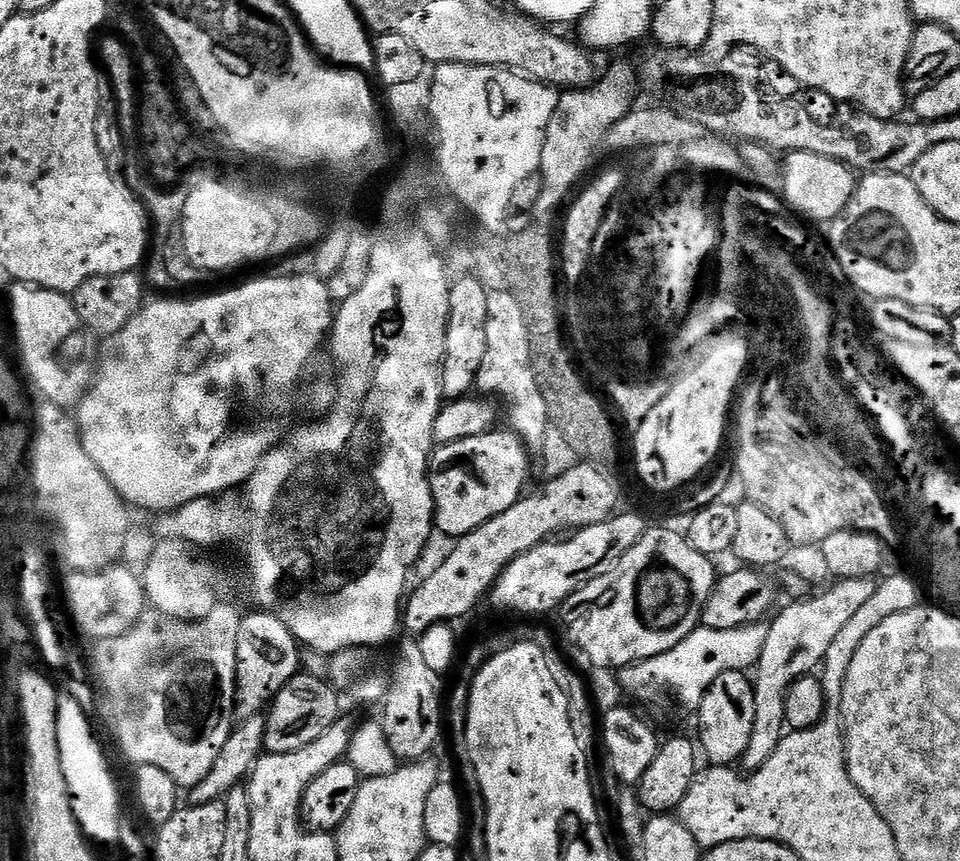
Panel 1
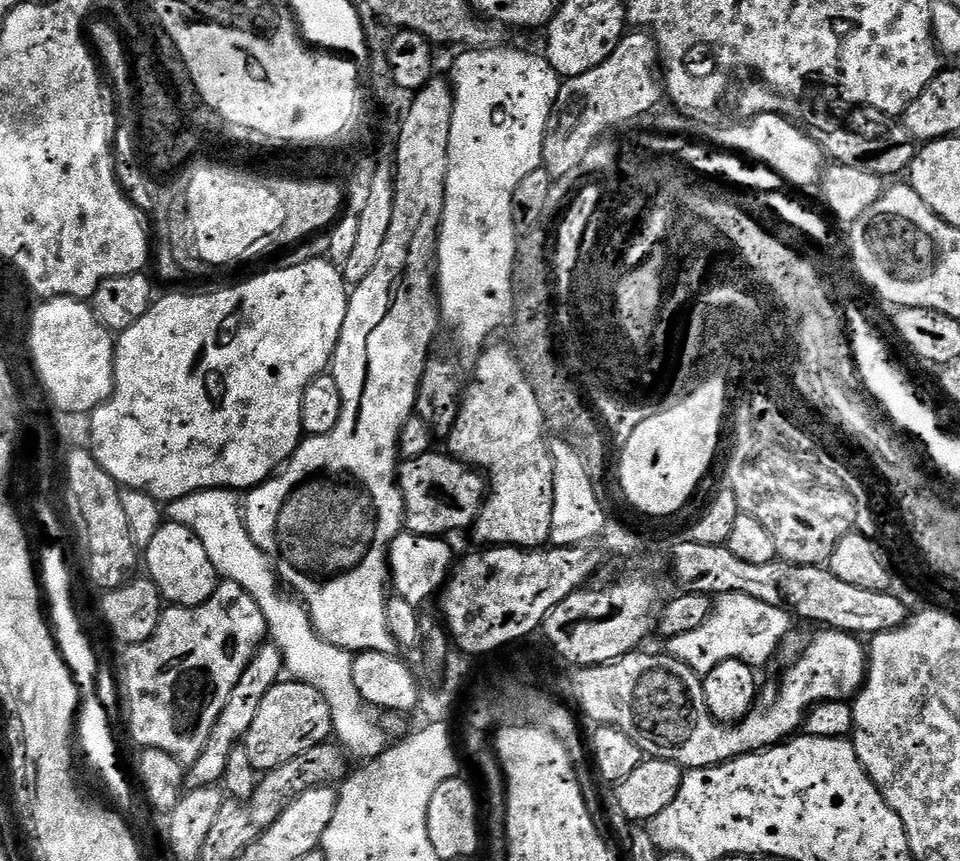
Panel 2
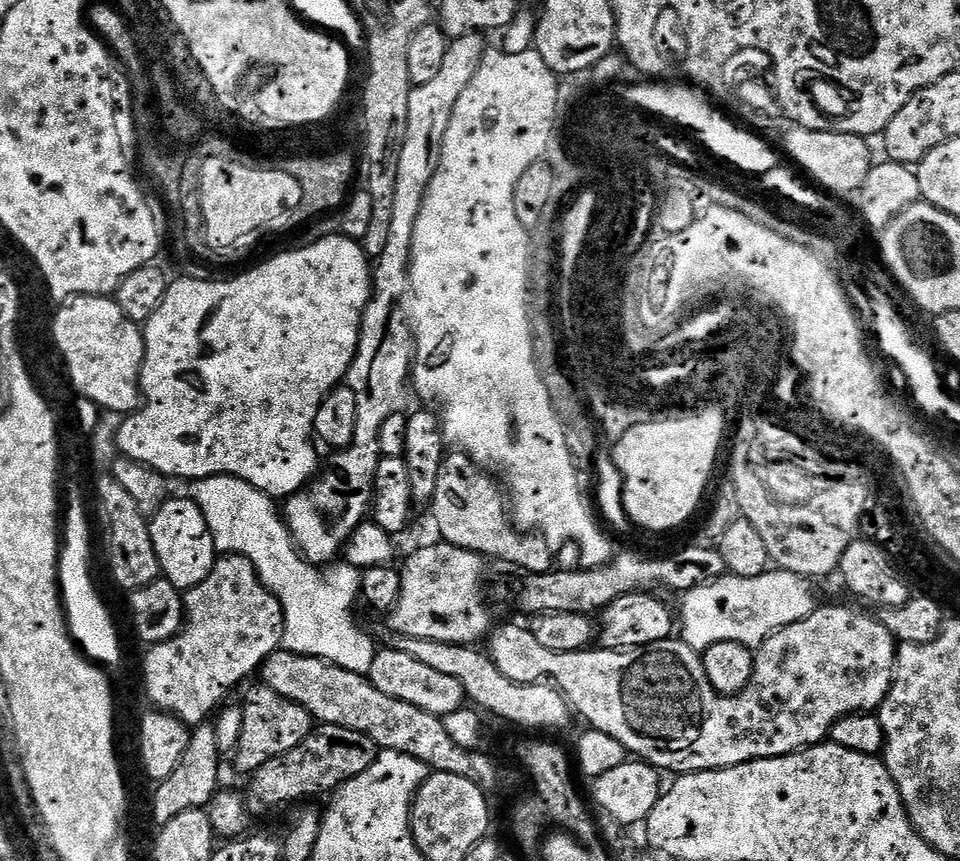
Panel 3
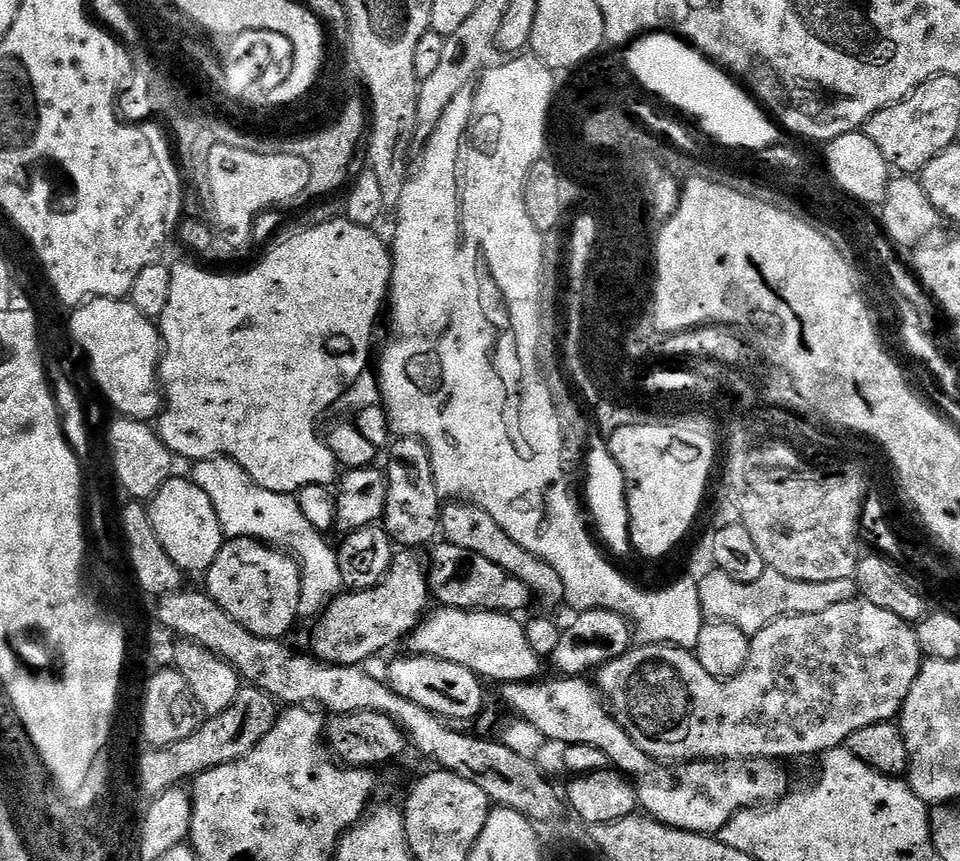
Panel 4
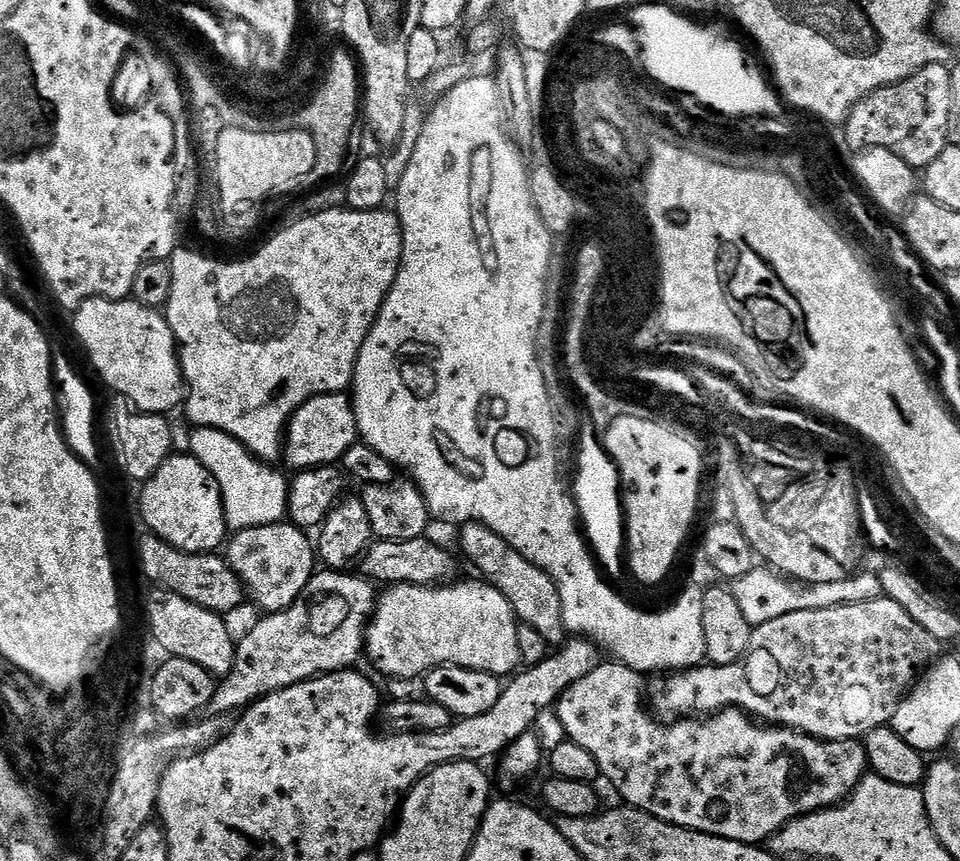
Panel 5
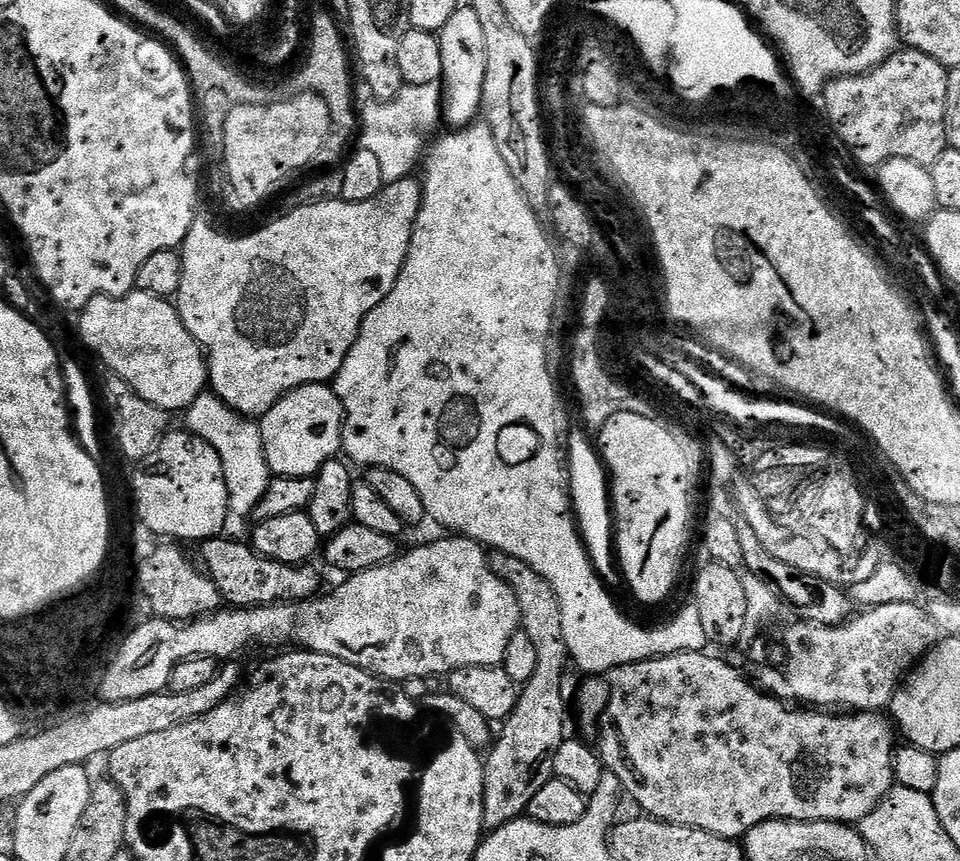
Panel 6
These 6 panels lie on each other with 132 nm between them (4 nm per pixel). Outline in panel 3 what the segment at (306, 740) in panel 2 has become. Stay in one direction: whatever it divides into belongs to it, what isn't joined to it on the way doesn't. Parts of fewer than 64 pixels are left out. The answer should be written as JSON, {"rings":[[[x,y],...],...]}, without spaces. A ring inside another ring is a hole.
{"rings":[[[262,682],[249,690],[248,700],[249,704],[243,705],[242,738],[238,738],[234,757],[237,770],[245,774],[257,772],[266,762],[294,750],[314,727],[312,716],[305,708],[298,706],[298,702],[290,702],[290,698],[282,698],[282,694],[270,690]]]}

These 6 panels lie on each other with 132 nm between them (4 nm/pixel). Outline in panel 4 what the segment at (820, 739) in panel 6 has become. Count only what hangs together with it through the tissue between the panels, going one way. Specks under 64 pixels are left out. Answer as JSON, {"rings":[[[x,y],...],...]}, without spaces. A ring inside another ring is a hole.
{"rings":[[[584,678],[556,679],[560,680],[549,684],[500,684],[498,690],[519,719],[542,730],[545,741],[557,740],[560,746],[581,744],[602,750],[609,765],[631,781],[639,807],[653,820],[678,830],[711,836],[719,834],[734,814],[747,808],[771,806],[790,791],[788,772],[780,760],[694,760],[665,766],[645,754],[634,738],[622,730],[595,683],[587,684]]]}

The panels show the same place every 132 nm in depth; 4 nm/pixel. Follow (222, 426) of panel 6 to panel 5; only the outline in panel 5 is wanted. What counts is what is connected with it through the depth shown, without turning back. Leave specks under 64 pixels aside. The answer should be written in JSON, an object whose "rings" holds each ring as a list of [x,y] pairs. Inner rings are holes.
{"rings":[[[213,428],[191,429],[192,437],[188,440],[187,451],[210,474],[214,474],[214,482],[218,482],[218,490],[222,494],[224,521],[233,533],[250,530],[254,526],[270,526],[279,524],[288,514],[289,477],[275,472],[271,463],[259,460],[238,438]]]}

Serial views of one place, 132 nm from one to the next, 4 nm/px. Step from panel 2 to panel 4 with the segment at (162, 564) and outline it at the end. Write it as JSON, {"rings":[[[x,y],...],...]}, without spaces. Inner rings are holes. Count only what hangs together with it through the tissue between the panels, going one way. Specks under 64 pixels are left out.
{"rings":[[[176,474],[157,490],[147,509],[154,534],[166,554],[170,554],[170,562],[185,574],[207,573],[214,558],[218,558],[218,550],[222,550],[226,537],[218,522],[218,514],[214,514],[214,502],[210,502],[206,490],[198,487],[191,478],[184,477],[183,480]]]}

